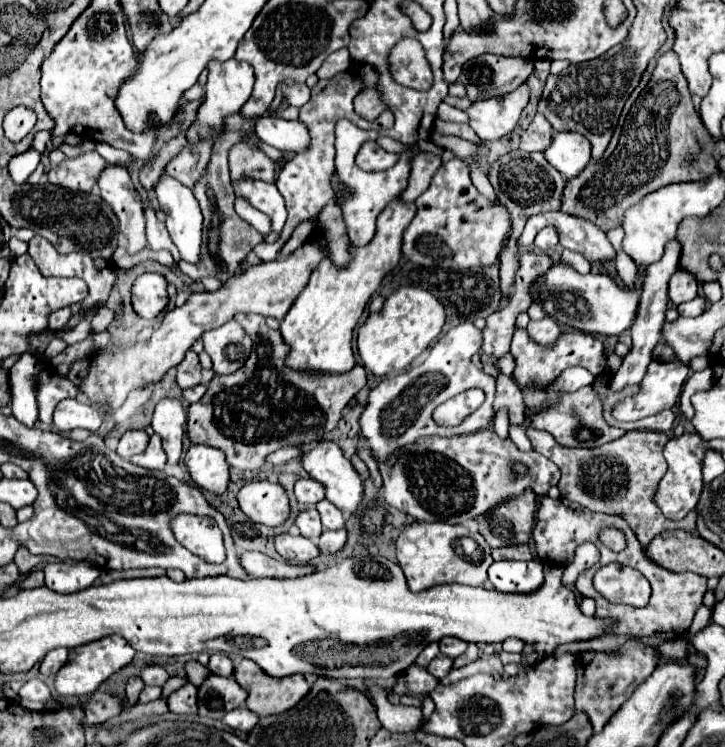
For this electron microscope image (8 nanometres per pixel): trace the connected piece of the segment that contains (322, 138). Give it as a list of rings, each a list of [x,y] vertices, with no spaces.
[[[341,72],[339,76],[335,76],[335,80],[323,80],[317,84],[317,88],[321,86],[321,90],[313,90],[311,94],[311,100],[301,106],[299,110],[299,120],[303,120],[309,128],[309,134],[311,134],[311,148],[307,154],[299,154],[299,156],[291,156],[285,160],[283,168],[279,170],[277,174],[277,188],[281,192],[281,196],[285,198],[287,202],[287,222],[281,230],[281,236],[275,244],[259,244],[253,248],[253,252],[263,260],[263,262],[271,262],[271,260],[277,260],[279,256],[279,250],[285,246],[285,242],[291,238],[293,230],[301,224],[301,222],[307,222],[307,220],[313,220],[315,216],[321,214],[323,206],[327,202],[331,202],[331,176],[335,172],[335,164],[333,164],[333,156],[335,156],[335,150],[333,150],[333,140],[335,140],[335,124],[341,120],[341,118],[347,118],[351,120],[355,126],[363,128],[363,130],[387,130],[393,126],[393,114],[387,110],[387,112],[381,112],[377,120],[373,122],[367,122],[365,118],[357,116],[355,110],[353,110],[353,98],[357,96],[357,92],[363,88],[361,80],[355,78],[353,74],[349,72]]]

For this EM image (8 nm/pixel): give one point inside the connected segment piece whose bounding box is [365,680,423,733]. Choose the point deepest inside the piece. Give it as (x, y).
(396, 718)

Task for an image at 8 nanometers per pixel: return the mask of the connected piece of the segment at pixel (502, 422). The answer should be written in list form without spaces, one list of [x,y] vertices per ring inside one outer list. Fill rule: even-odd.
[[[497,410],[497,412],[495,412],[493,430],[497,432],[497,436],[507,438],[507,430],[509,430],[509,416],[507,416],[507,410]]]

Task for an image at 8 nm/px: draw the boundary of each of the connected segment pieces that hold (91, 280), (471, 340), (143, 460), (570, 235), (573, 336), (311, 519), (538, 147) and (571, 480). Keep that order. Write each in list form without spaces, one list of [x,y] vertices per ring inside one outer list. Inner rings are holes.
[[[33,236],[31,240],[29,240],[29,256],[33,258],[33,262],[37,264],[37,268],[41,270],[41,274],[43,276],[67,276],[67,278],[83,278],[85,282],[87,282],[87,286],[89,286],[89,296],[81,302],[81,304],[77,304],[77,306],[69,306],[69,308],[63,308],[63,310],[57,310],[57,312],[53,312],[51,314],[51,330],[59,330],[59,328],[63,328],[67,322],[69,322],[69,318],[73,318],[75,314],[81,314],[81,312],[85,312],[85,314],[93,314],[97,308],[101,308],[101,306],[105,306],[105,302],[107,302],[107,298],[109,298],[109,294],[111,294],[111,290],[113,290],[113,286],[115,286],[115,280],[117,280],[117,276],[115,276],[115,268],[113,268],[113,264],[111,262],[107,262],[107,260],[103,260],[103,258],[91,258],[87,252],[71,252],[71,254],[59,254],[47,240],[43,240],[41,236]]]
[[[463,322],[451,328],[445,336],[441,336],[431,346],[425,362],[421,362],[419,366],[411,366],[403,374],[381,380],[379,386],[375,386],[369,392],[369,402],[361,414],[361,436],[369,442],[371,456],[375,462],[387,462],[403,446],[419,442],[421,438],[427,438],[427,436],[451,438],[451,436],[483,430],[491,424],[495,380],[473,364],[473,356],[479,350],[481,350],[481,330],[477,330],[471,322]],[[469,388],[481,388],[485,392],[487,398],[481,404],[481,408],[473,412],[457,428],[439,428],[431,420],[431,412],[435,410],[435,406]]]
[[[153,434],[151,440],[149,440],[147,450],[143,454],[139,454],[139,456],[133,456],[131,462],[133,464],[141,464],[143,468],[151,468],[151,470],[163,470],[163,466],[167,462],[167,456],[163,452],[161,438],[157,434]]]
[[[561,210],[531,216],[531,220],[527,220],[525,230],[517,244],[531,246],[535,240],[535,234],[545,226],[557,228],[563,248],[583,254],[589,262],[605,262],[605,260],[615,258],[615,250],[601,228],[597,228],[589,220],[565,214]]]
[[[515,330],[513,334],[513,342],[511,342],[511,354],[515,358],[515,370],[513,370],[513,378],[519,384],[521,390],[525,388],[543,388],[545,384],[549,384],[551,380],[555,380],[561,372],[566,368],[573,366],[581,366],[587,368],[593,376],[599,376],[605,370],[605,348],[601,344],[601,340],[597,336],[591,334],[583,334],[583,332],[575,332],[569,330],[559,338],[559,344],[555,344],[555,348],[539,348],[539,344],[531,344],[527,330]]]
[[[315,508],[299,512],[299,516],[295,518],[295,526],[299,528],[301,536],[305,536],[309,540],[317,540],[321,536],[321,532],[323,532],[323,526],[321,526],[321,520],[319,520],[319,512]]]
[[[537,114],[533,122],[527,126],[527,130],[521,134],[521,150],[525,152],[545,152],[545,148],[551,144],[551,124],[545,120],[543,114]]]
[[[535,428],[527,430],[527,436],[539,454],[547,456],[559,466],[561,480],[557,486],[561,498],[577,502],[591,512],[623,514],[643,546],[649,544],[663,530],[683,528],[695,532],[695,520],[697,520],[695,510],[689,512],[683,522],[671,524],[653,504],[653,494],[659,484],[659,478],[667,472],[663,446],[667,444],[669,436],[665,432],[653,432],[653,430],[627,432],[623,438],[603,444],[601,448],[565,448],[559,446],[551,434]]]

